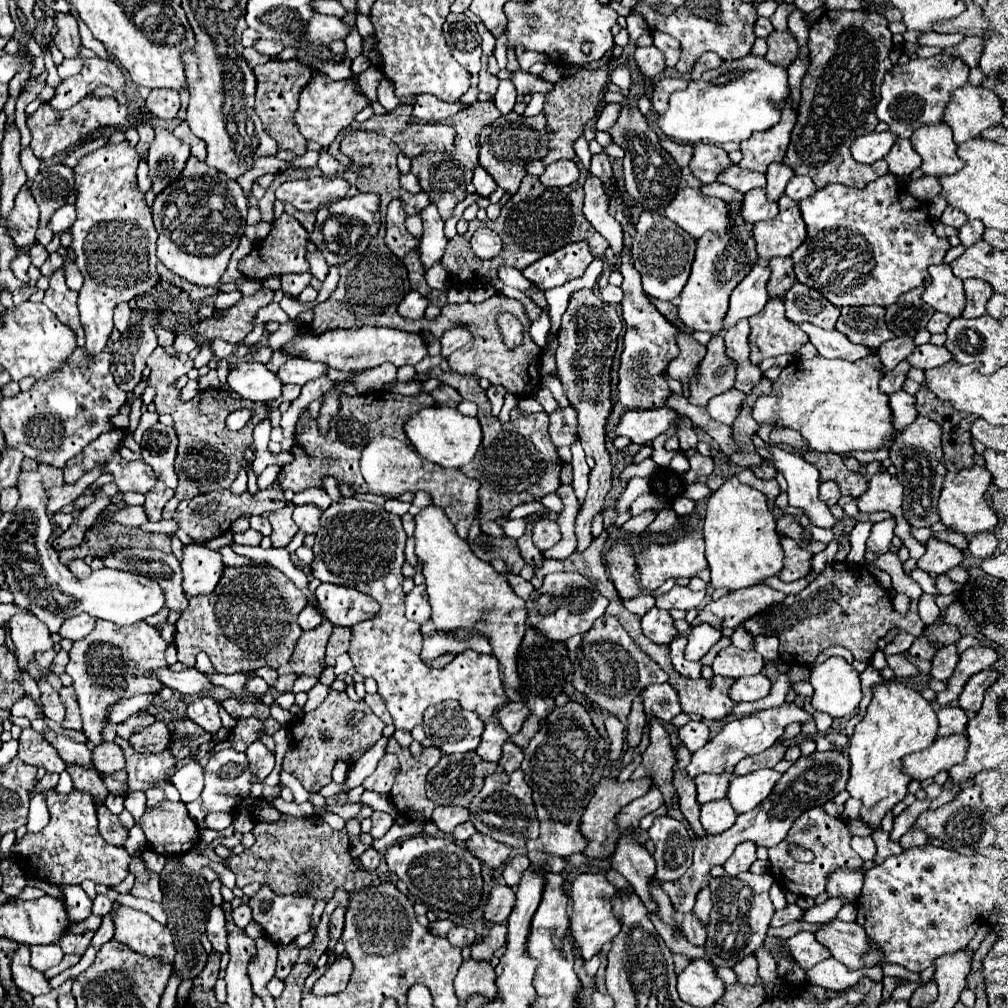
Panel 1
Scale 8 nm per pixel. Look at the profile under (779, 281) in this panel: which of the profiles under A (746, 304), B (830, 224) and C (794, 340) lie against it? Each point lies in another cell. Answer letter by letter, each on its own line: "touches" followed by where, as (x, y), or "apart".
A: touches (767, 280)
B: touches (793, 269)
C: touches (775, 297)

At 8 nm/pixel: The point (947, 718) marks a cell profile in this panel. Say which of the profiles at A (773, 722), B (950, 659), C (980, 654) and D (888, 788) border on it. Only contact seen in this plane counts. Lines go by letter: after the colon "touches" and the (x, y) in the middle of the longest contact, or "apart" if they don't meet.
A: apart
B: apart
C: touches (947, 705)
D: touches (937, 721)

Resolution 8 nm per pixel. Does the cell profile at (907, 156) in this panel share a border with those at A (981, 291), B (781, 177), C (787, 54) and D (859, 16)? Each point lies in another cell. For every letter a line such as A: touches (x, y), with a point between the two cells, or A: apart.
A: apart
B: apart
C: apart
D: touches (887, 164)

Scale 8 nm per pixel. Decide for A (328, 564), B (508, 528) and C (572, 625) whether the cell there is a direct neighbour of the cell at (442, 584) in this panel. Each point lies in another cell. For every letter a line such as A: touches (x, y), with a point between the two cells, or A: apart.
A: touches (500, 671)
B: apart
C: touches (526, 613)

